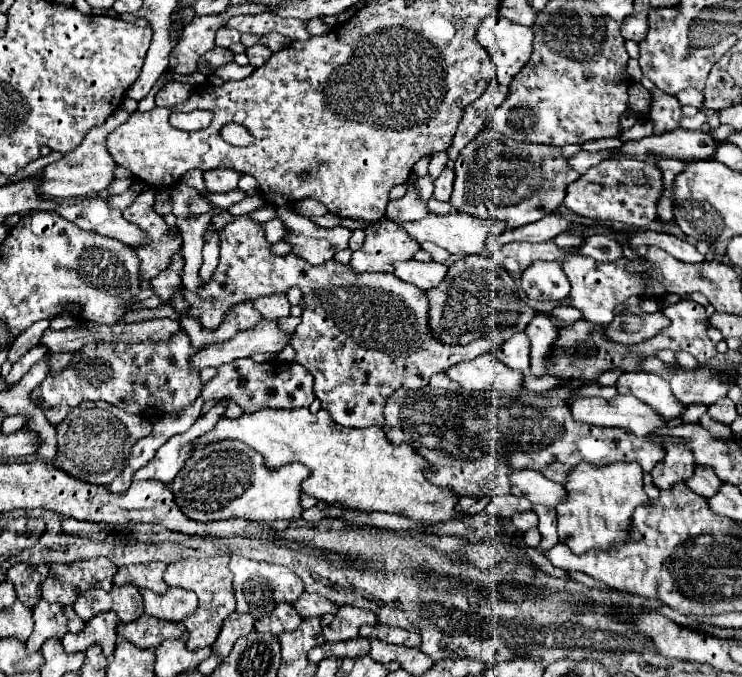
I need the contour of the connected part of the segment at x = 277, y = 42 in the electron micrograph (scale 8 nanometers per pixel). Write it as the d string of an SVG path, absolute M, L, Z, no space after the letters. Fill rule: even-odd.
M270 33L270 35L266 35L262 39L262 45L270 47L272 51L280 51L280 49L284 49L288 45L288 39L284 35L280 35L280 33Z

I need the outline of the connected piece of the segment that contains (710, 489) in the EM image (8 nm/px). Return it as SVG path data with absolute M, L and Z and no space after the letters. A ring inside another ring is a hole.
M696 465L694 469L694 475L684 481L686 487L690 487L696 495L702 495L702 497L710 497L718 491L718 487L722 485L722 481L716 477L714 469L712 467L706 467L706 465Z

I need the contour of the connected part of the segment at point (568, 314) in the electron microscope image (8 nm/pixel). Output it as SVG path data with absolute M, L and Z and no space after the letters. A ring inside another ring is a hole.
M564 305L552 309L552 317L558 319L558 321L564 321L564 323L570 323L570 321L574 321L574 319L580 319L580 315L582 315L582 313L580 313L578 309L564 307Z

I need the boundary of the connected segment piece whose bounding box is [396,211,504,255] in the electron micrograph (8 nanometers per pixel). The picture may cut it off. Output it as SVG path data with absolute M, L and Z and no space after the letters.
M450 211L446 215L436 215L436 213L428 213L424 219L420 221L396 221L398 227L406 229L408 235L412 235L418 243L424 243L424 241L430 241L446 251L450 251L452 255L458 253L458 255L476 255L476 253L484 253L484 243L490 235L496 235L496 233L502 233L504 231L504 223L498 223L498 221L490 221L490 219L478 219L478 217L472 217L472 215L466 215L466 213L458 213L458 211Z

